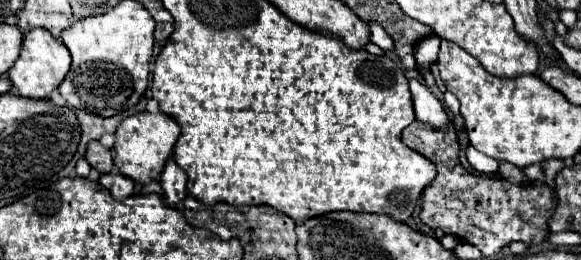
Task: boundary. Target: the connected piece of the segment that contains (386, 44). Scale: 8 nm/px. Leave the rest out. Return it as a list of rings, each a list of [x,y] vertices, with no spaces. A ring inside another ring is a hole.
[[[368,24],[368,26],[370,26],[370,40],[378,44],[382,50],[392,50],[392,38],[378,24]]]

